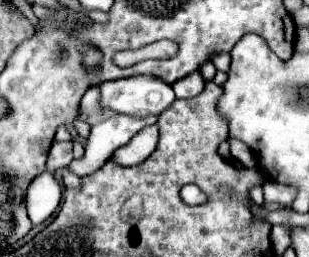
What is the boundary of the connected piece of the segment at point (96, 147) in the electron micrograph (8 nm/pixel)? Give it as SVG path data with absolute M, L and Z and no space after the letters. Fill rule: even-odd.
M115 114L107 118L105 122L91 128L91 136L85 146L85 158L73 160L67 166L67 170L77 176L85 176L93 170L99 170L119 148L119 140L129 142L141 130L141 124L155 124L155 122L157 118L149 118L149 120L145 118L137 122L137 118L127 118L123 114Z

